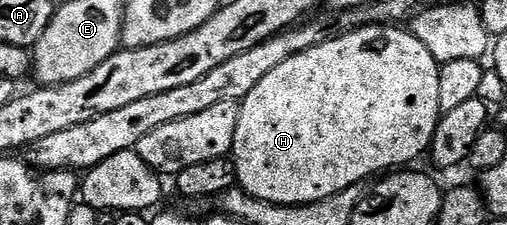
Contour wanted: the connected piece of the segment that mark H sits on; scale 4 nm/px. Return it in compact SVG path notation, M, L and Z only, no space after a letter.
M395 24L363 25L362 28L354 29L349 33L333 35L327 41L318 43L316 47L310 47L286 59L286 63L278 63L278 67L274 67L274 71L270 71L266 79L262 79L262 83L258 83L258 87L254 87L254 91L250 91L250 95L246 95L243 101L239 102L238 131L234 131L234 143L230 154L230 160L236 166L239 188L266 203L279 205L318 203L318 199L326 199L346 187L367 182L367 177L375 178L385 171L407 166L404 165L407 161L412 161L423 153L425 156L429 152L432 136L442 116L438 103L439 74L440 65L434 59L434 55L430 55L430 51L422 47L420 40L411 31L397 27Z

